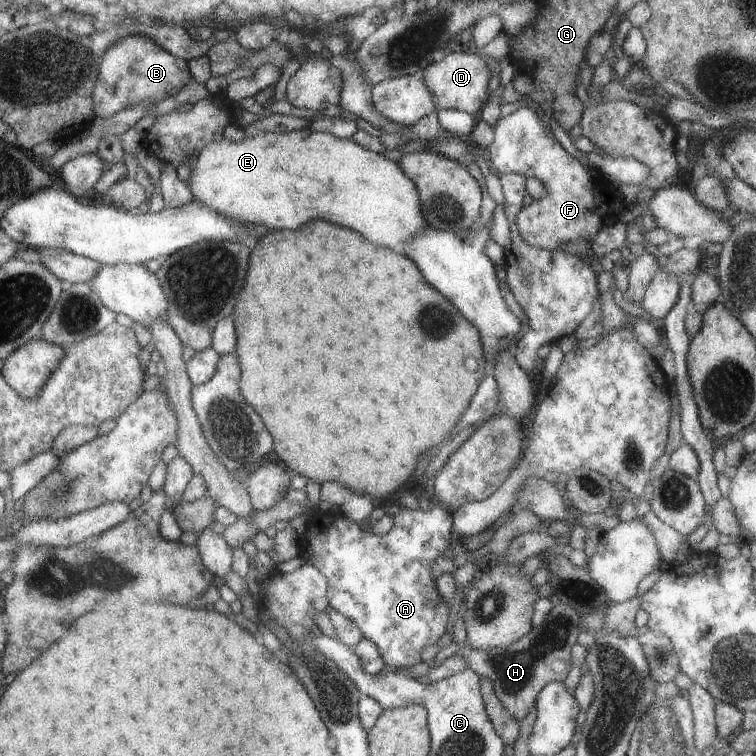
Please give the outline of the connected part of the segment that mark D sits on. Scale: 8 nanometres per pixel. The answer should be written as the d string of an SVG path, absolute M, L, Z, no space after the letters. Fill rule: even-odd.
M453 52L437 62L426 62L420 74L438 110L457 109L473 116L486 102L489 72L486 62L479 54Z

